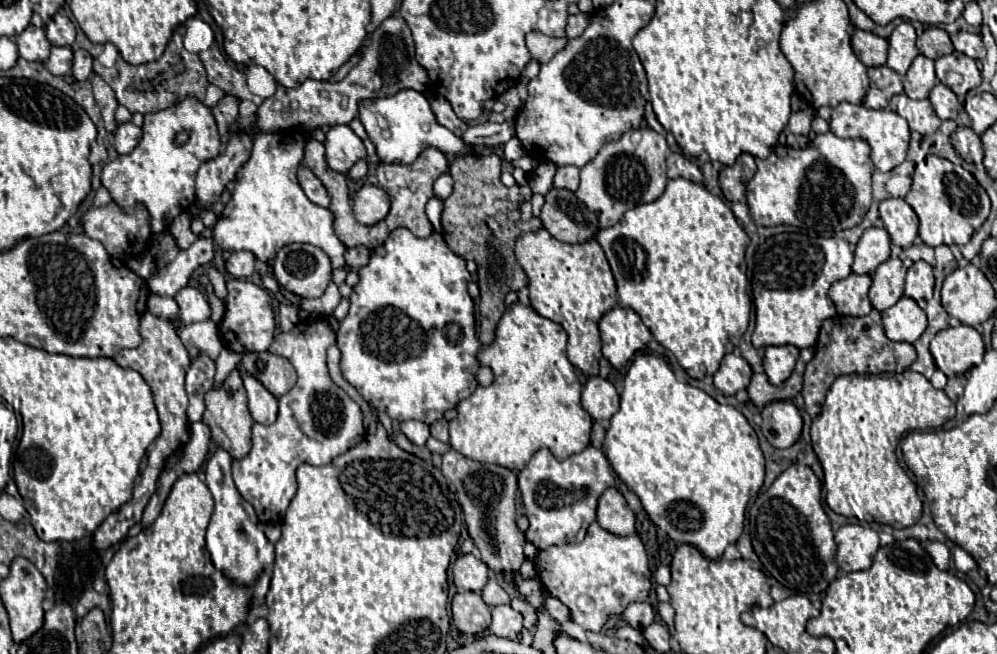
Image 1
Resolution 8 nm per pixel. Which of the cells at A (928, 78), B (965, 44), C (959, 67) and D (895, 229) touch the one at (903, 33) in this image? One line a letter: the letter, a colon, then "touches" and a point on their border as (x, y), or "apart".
A: touches (910, 64)
B: apart
C: apart
D: apart

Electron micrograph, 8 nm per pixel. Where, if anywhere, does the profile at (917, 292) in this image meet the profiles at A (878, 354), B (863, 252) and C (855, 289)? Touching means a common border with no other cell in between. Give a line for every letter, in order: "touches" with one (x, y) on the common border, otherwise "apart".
A: apart
B: apart
C: apart

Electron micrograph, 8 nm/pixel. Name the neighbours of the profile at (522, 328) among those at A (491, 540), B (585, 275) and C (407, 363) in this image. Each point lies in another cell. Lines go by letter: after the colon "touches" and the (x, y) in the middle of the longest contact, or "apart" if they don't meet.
A: touches (484, 462)
B: touches (562, 328)
C: touches (468, 396)

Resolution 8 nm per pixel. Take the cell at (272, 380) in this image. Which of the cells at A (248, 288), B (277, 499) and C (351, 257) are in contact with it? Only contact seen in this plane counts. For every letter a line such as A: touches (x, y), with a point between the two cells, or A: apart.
A: touches (256, 351)
B: touches (282, 356)
C: apart

